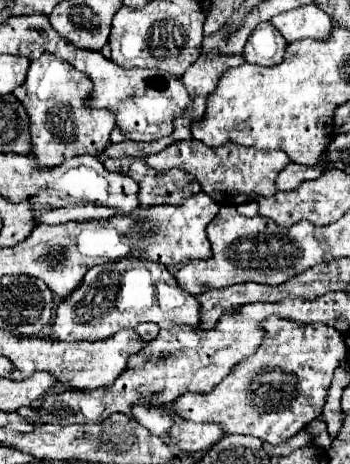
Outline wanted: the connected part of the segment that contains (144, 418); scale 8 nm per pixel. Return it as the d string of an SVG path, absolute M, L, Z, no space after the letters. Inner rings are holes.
M136 405L132 413L134 413L134 419L142 427L146 427L152 435L158 435L158 437L164 437L176 419L174 415L168 415L166 407L162 407L162 405L158 405L158 407L156 405L150 405L150 407Z

